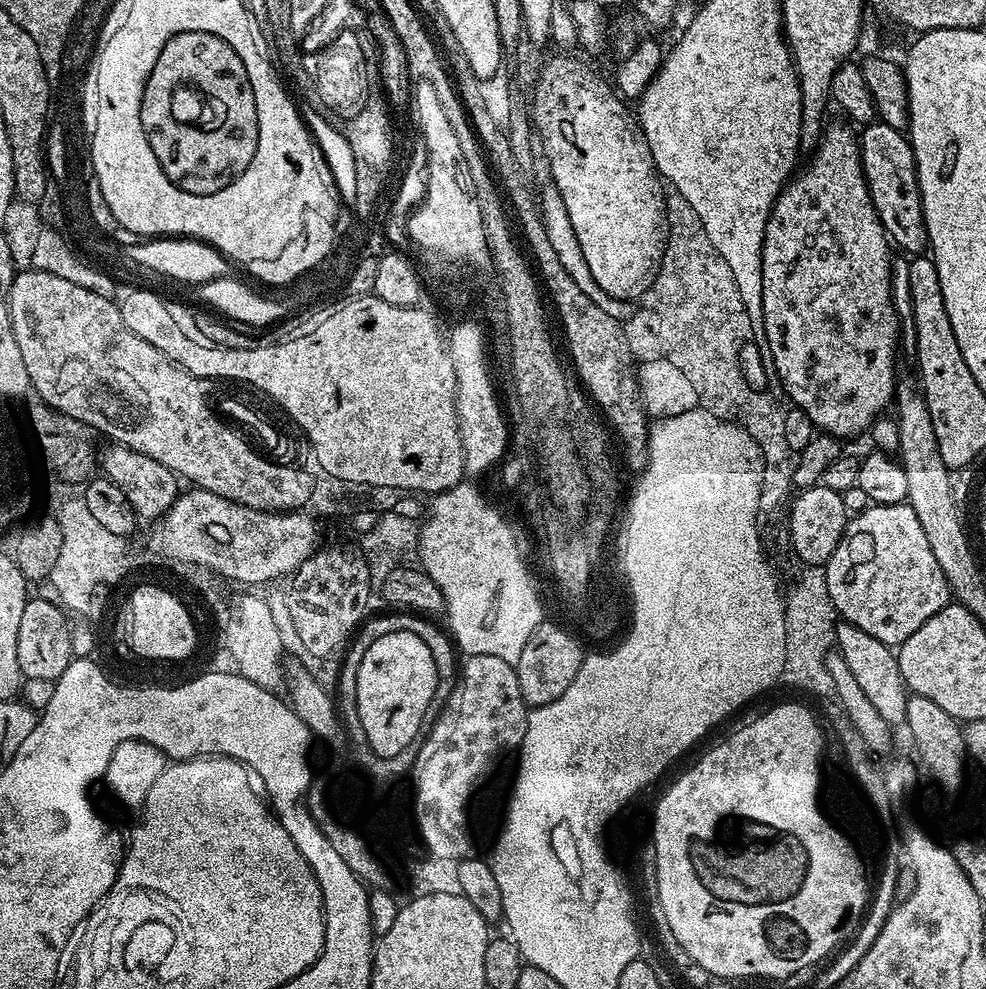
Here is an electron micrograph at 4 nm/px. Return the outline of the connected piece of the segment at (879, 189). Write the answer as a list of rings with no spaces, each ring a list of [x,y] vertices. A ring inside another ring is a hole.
[[[878,120],[868,124],[859,135],[860,157],[864,176],[867,178],[872,205],[885,233],[911,254],[920,254],[927,249],[927,232],[921,211],[920,187],[917,184],[916,159],[913,157],[911,141],[889,124]],[[894,228],[894,232],[892,230]]]

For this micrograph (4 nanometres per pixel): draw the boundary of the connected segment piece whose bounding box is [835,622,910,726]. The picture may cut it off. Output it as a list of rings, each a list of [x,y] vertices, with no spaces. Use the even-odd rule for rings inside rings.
[[[843,622],[836,625],[835,647],[846,660],[855,681],[858,682],[871,705],[882,714],[882,718],[891,726],[903,725],[908,719],[906,702],[910,693],[900,673],[897,653],[889,645],[878,642],[878,638],[870,638],[866,630],[858,630],[858,626]]]

